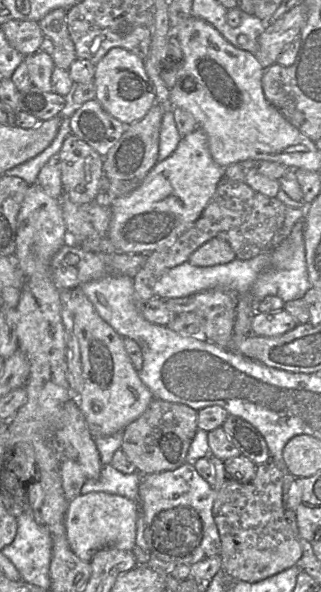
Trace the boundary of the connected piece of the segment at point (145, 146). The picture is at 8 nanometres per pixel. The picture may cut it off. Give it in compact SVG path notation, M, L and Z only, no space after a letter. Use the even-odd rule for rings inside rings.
M155 102L141 120L127 126L120 139L104 156L103 175L118 190L118 197L135 190L158 162L159 135L163 114L163 107Z

